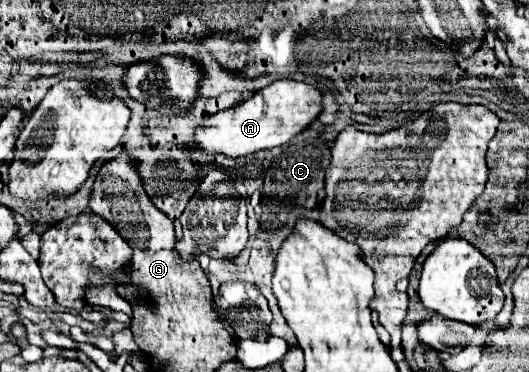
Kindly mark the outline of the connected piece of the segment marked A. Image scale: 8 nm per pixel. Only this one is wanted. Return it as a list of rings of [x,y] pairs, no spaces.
[[[282,78],[256,92],[252,98],[234,108],[212,114],[196,130],[194,146],[208,152],[222,152],[230,158],[240,158],[256,150],[288,144],[296,134],[304,132],[322,112],[322,90],[306,82]]]

